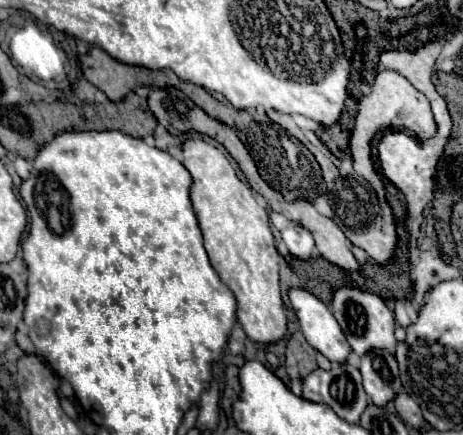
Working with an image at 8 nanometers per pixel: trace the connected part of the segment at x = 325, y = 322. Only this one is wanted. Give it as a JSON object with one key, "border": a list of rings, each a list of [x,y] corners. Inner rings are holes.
{"border":[[[297,286],[289,288],[289,302],[305,340],[331,362],[347,360],[351,348],[327,304],[323,304],[309,290]]]}

